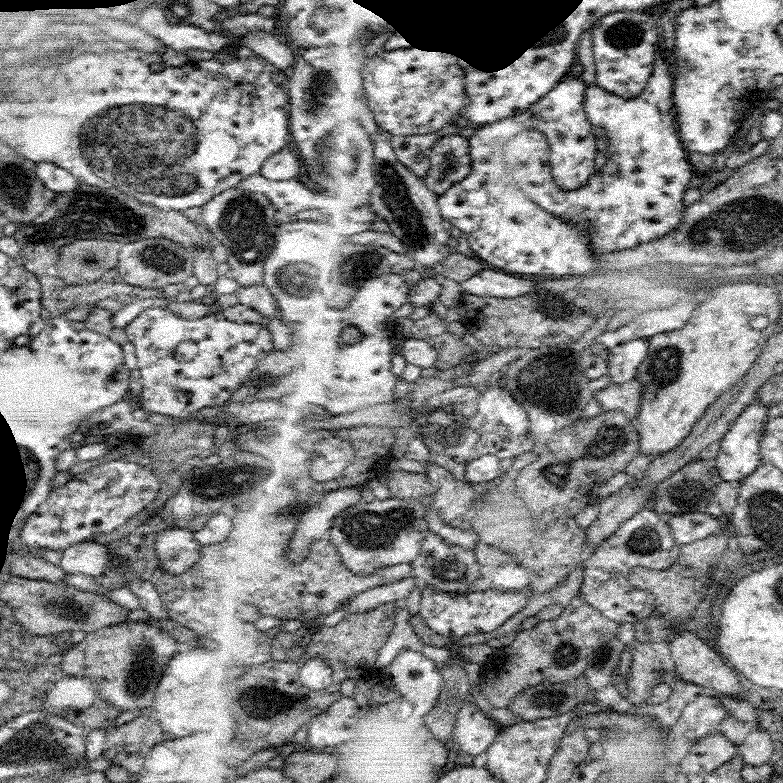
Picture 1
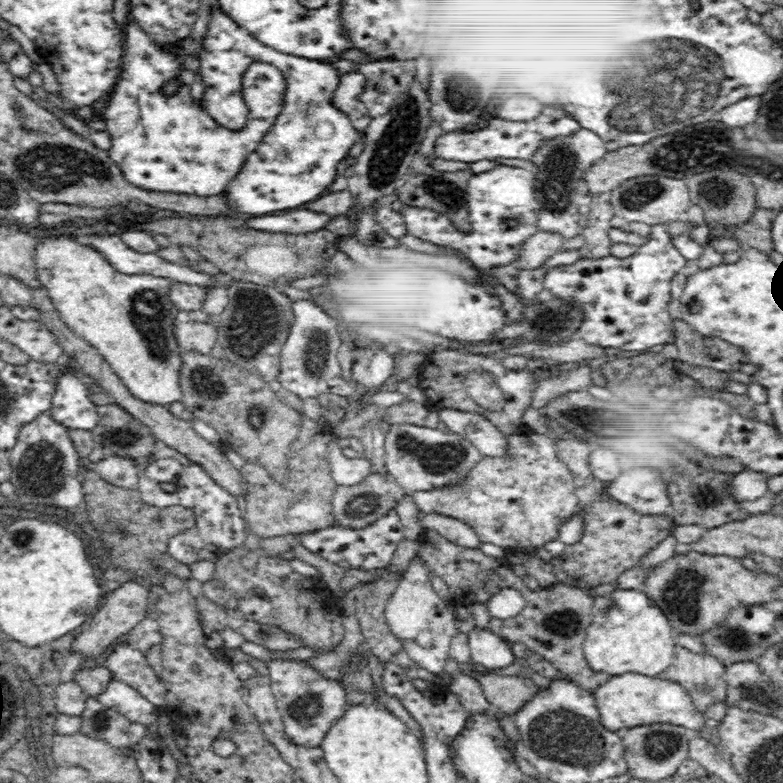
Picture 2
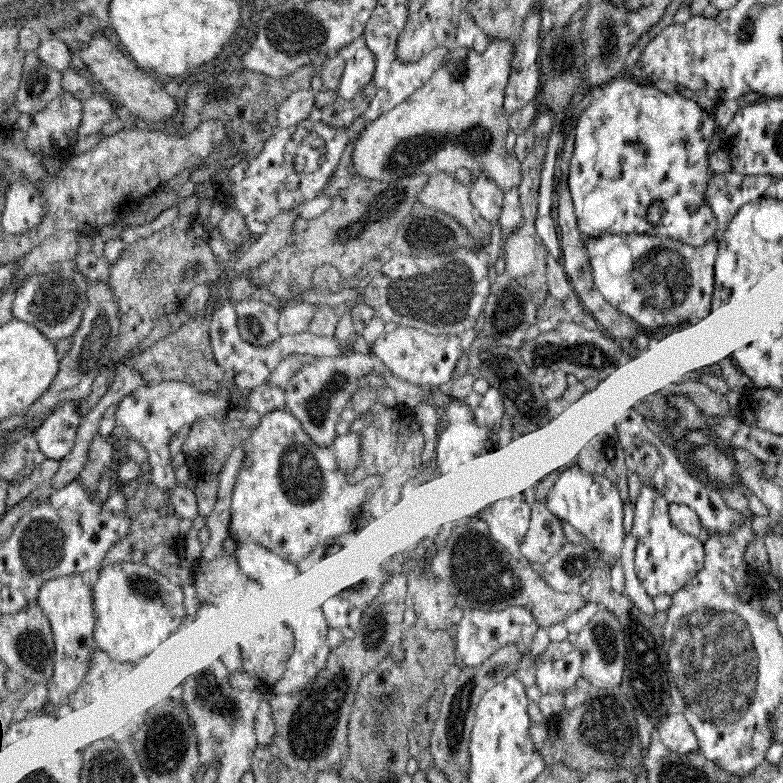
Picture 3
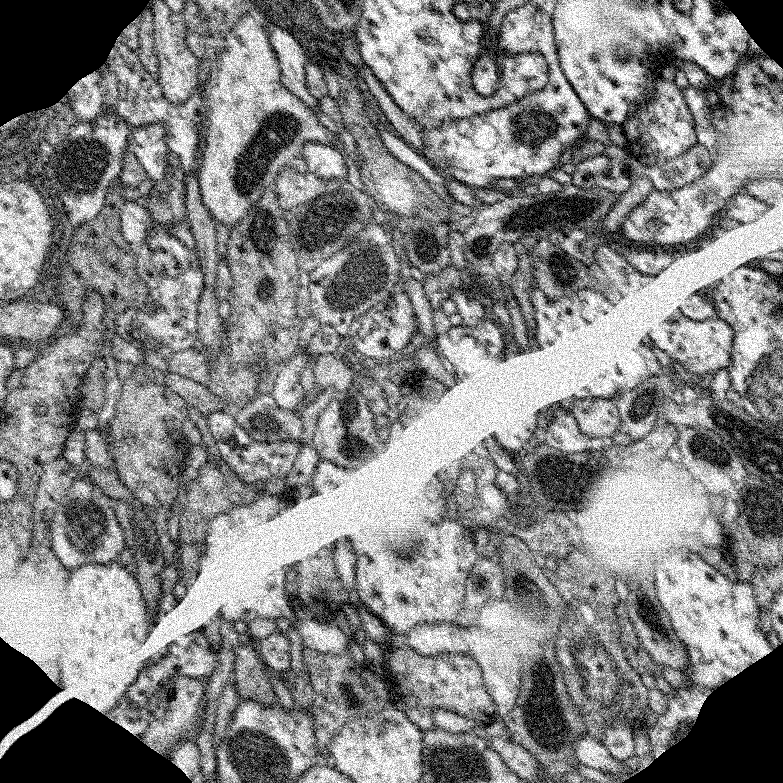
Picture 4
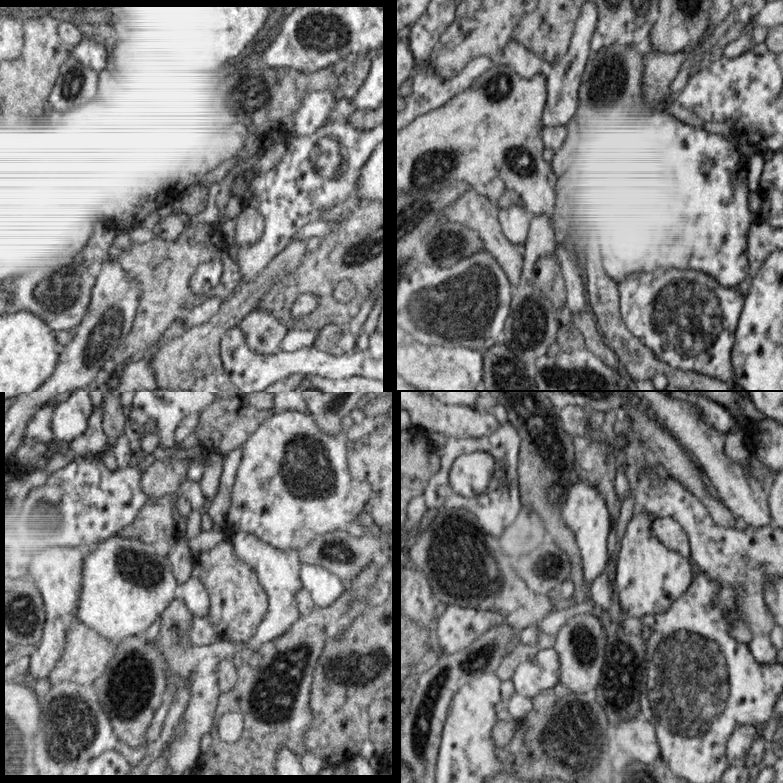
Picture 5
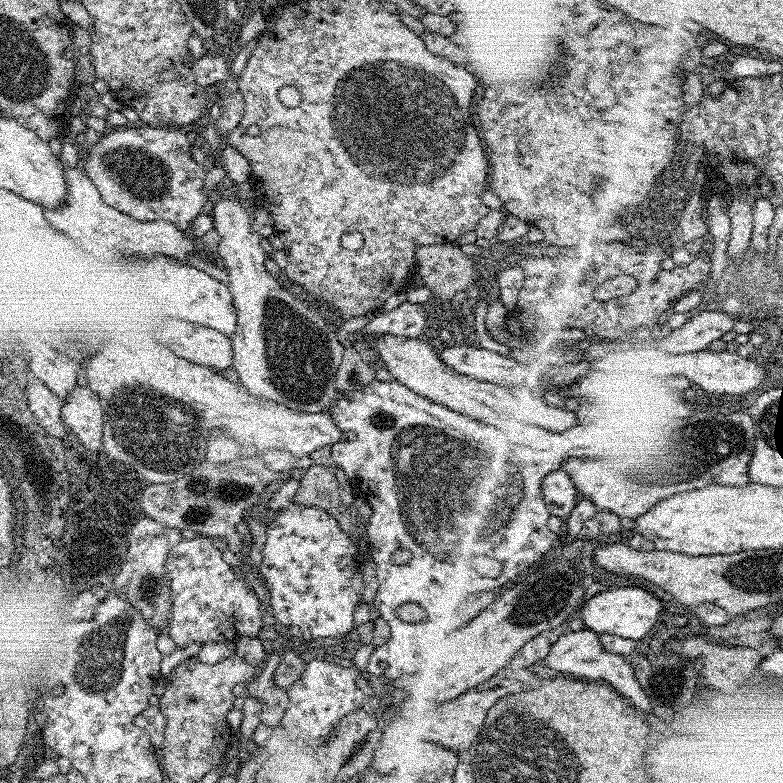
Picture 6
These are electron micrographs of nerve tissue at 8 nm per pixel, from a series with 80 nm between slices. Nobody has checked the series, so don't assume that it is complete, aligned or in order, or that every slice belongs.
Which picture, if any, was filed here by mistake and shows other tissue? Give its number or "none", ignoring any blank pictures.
6

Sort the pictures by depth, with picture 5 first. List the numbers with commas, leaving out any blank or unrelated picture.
5, 3, 4, 2, 1

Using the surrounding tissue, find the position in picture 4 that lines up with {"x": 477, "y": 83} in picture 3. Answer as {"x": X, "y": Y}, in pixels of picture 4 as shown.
{"x": 250, "y": 81}

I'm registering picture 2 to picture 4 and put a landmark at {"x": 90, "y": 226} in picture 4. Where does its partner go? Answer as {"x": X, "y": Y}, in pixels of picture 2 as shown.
{"x": 87, "y": 508}

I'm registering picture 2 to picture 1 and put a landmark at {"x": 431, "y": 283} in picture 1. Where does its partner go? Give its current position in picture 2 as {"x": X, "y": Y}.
{"x": 373, "y": 215}

